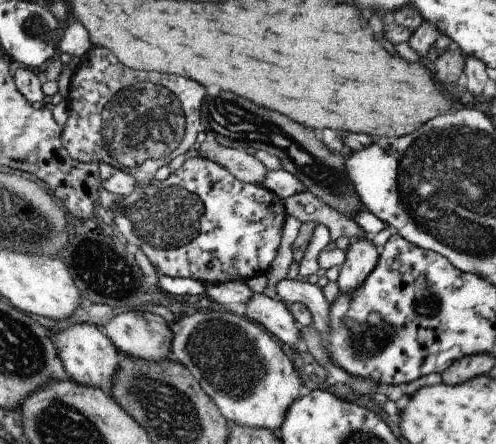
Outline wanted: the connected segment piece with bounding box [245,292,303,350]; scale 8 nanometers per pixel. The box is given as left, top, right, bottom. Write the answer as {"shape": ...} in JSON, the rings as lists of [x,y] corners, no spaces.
{"shape":[[[254,292],[247,304],[245,315],[251,321],[266,328],[272,336],[276,336],[284,344],[287,343],[296,350],[303,348],[300,330],[298,330],[300,326],[286,304],[275,296]]]}

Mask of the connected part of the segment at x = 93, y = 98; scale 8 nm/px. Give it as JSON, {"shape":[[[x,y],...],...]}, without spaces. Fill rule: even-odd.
{"shape":[[[93,45],[79,58],[71,76],[67,98],[69,117],[62,127],[61,141],[70,157],[85,163],[108,163],[130,172],[146,170],[155,174],[176,156],[184,154],[201,129],[202,100],[206,90],[182,76],[162,76],[158,72],[134,72],[124,66],[108,47]]]}

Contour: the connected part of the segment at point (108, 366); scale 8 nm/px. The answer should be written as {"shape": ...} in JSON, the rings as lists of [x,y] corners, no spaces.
{"shape":[[[87,323],[78,324],[67,330],[53,333],[51,337],[55,338],[55,336],[58,337],[54,343],[56,350],[70,380],[109,392],[122,355],[102,328]]]}

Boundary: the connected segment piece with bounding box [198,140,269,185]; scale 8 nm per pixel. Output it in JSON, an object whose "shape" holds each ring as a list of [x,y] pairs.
{"shape":[[[205,140],[198,152],[200,157],[218,163],[245,183],[262,185],[269,171],[260,160],[246,153],[244,149],[225,147],[216,141]]]}

